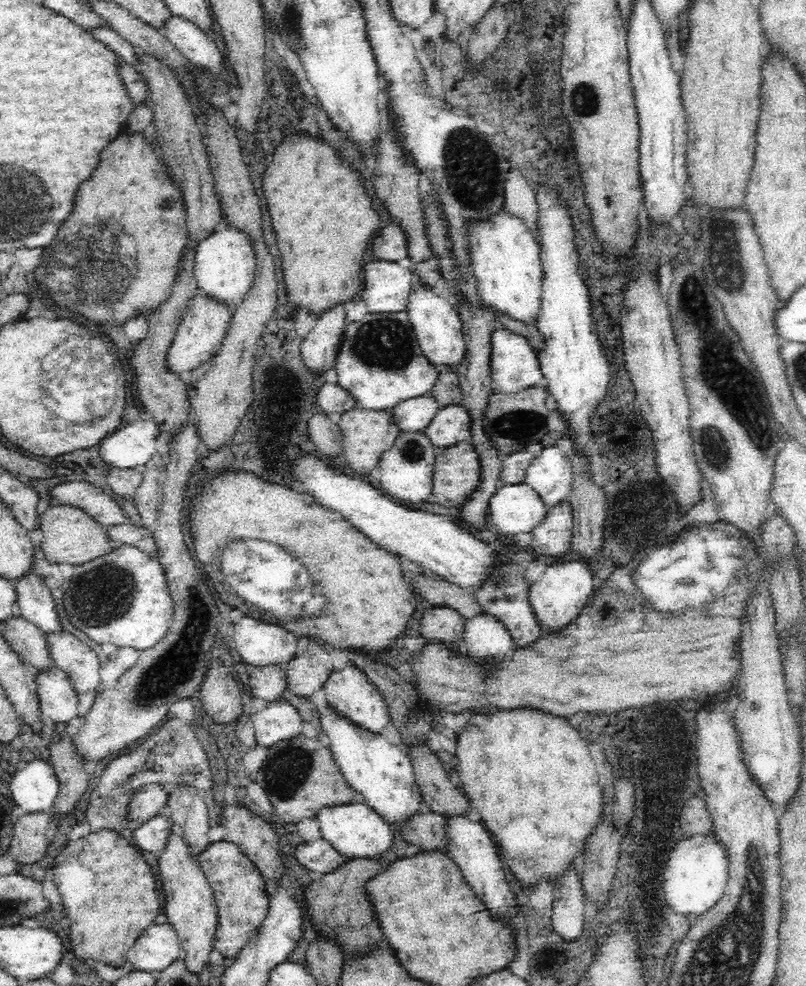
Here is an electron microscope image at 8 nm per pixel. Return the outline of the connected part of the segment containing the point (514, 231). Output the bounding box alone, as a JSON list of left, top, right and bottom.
[468,206,544,324]

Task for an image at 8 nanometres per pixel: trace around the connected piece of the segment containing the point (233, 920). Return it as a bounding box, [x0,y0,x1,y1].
[195,842,269,959]

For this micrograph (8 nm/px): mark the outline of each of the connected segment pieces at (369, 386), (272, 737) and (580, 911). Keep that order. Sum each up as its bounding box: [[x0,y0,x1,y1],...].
[[334,311,443,410],[251,698,304,748],[455,706,603,940]]

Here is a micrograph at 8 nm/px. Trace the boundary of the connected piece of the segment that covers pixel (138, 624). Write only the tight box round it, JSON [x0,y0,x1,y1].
[64,545,175,650]

